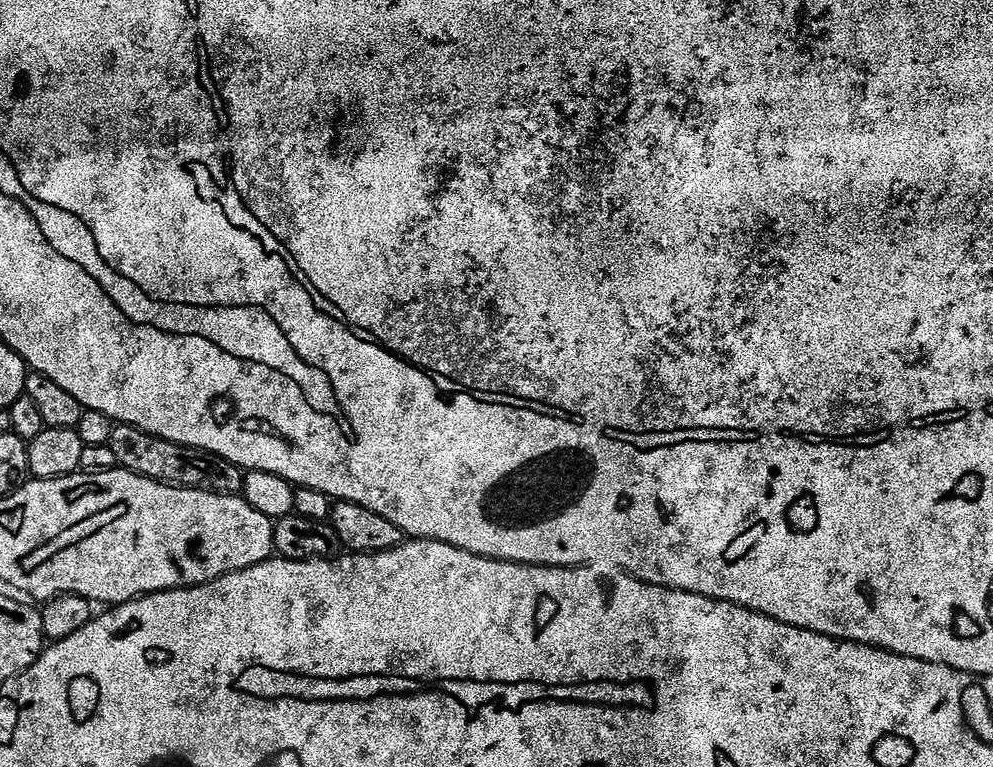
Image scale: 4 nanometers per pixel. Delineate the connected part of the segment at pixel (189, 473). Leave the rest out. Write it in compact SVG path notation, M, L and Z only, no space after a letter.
M116 424L107 445L114 450L119 467L139 476L159 480L162 484L174 484L178 488L201 488L207 492L225 492L228 496L243 493L244 472L237 464L218 454L151 436L129 424Z

